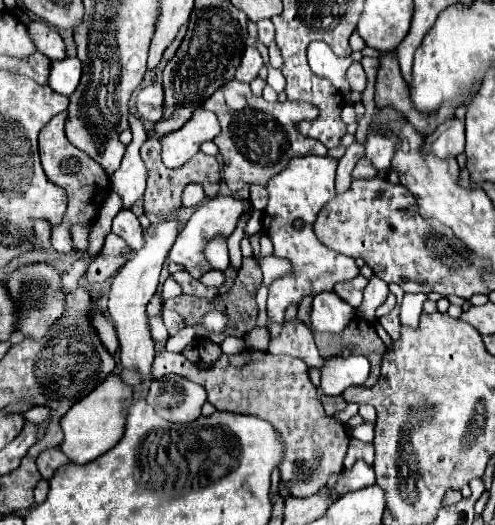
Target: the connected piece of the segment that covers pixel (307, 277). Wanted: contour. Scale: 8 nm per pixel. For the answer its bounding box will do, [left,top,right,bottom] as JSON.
[264,156,358,324]

